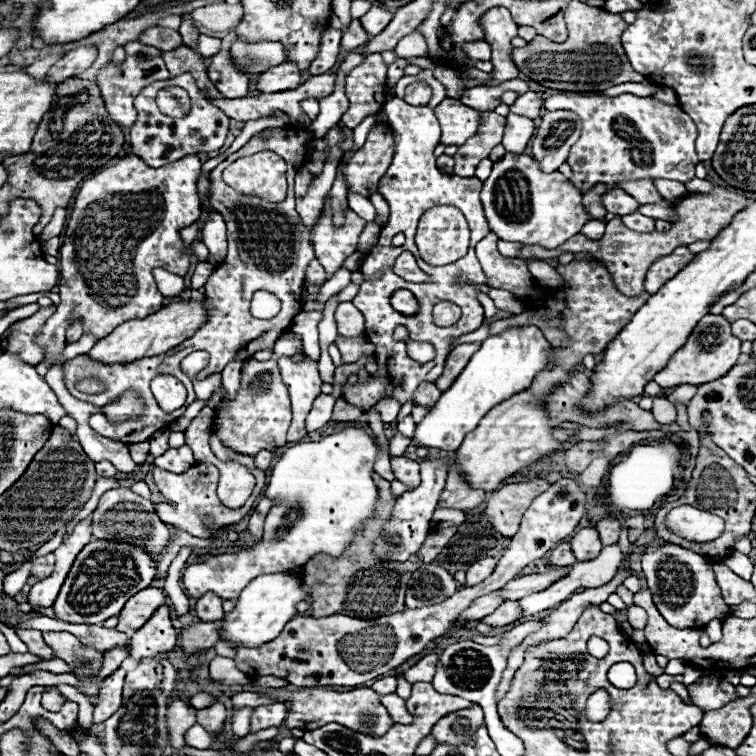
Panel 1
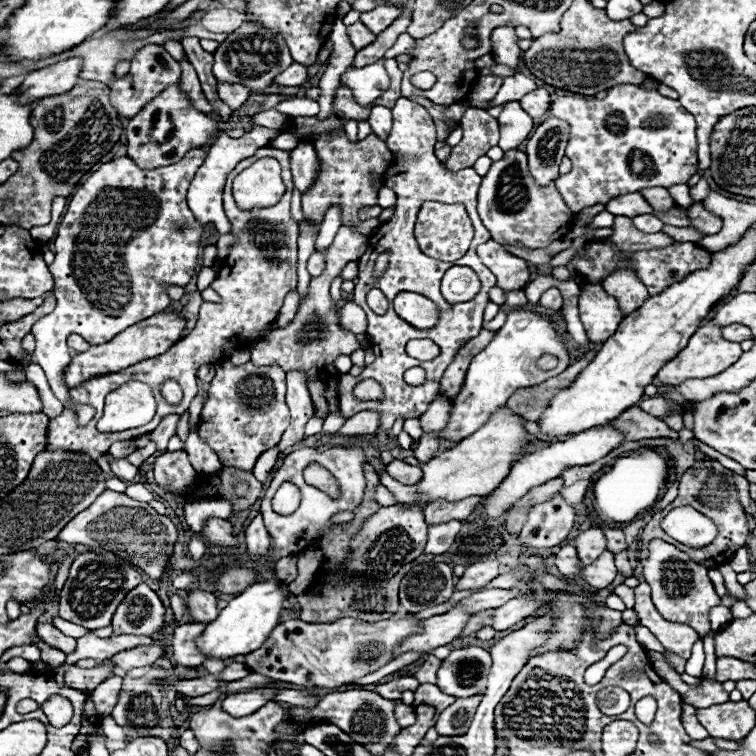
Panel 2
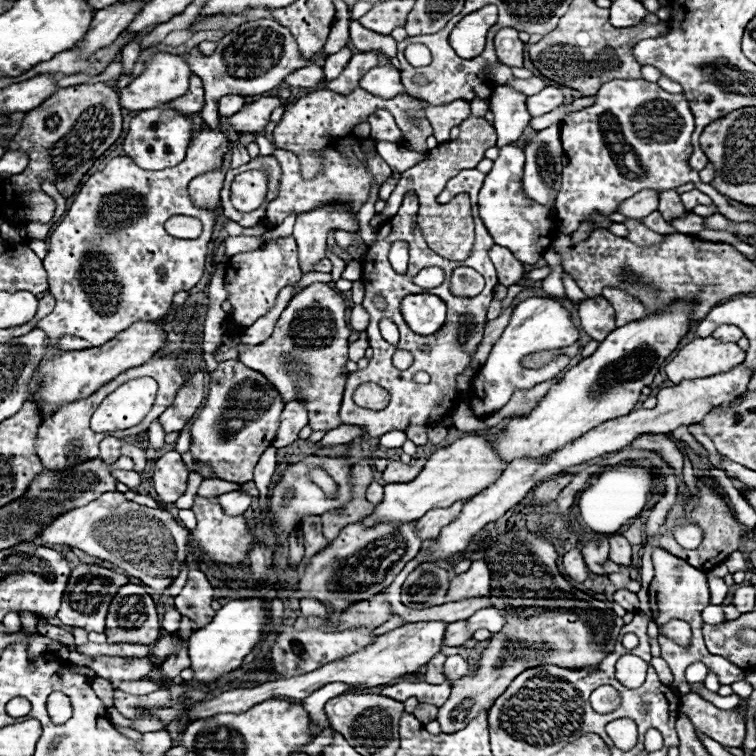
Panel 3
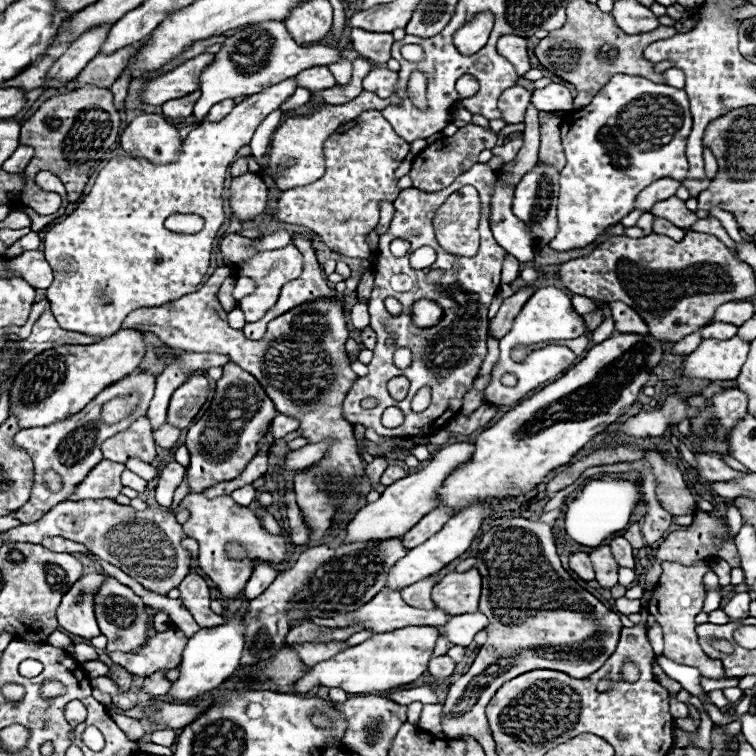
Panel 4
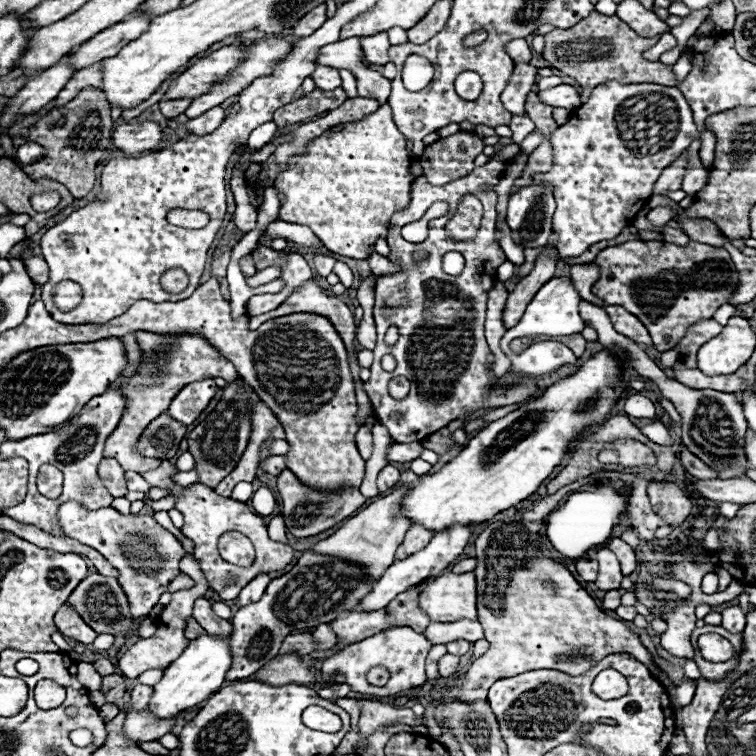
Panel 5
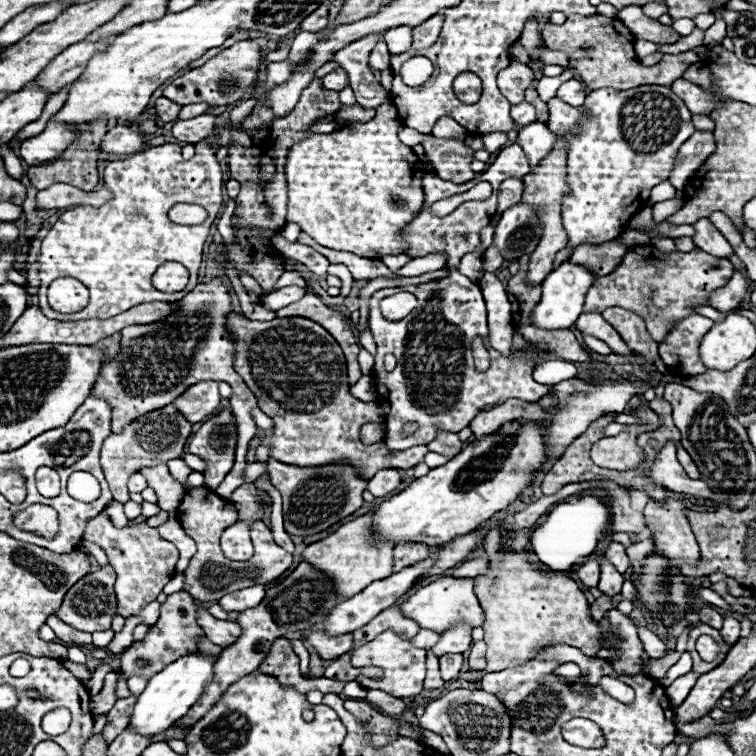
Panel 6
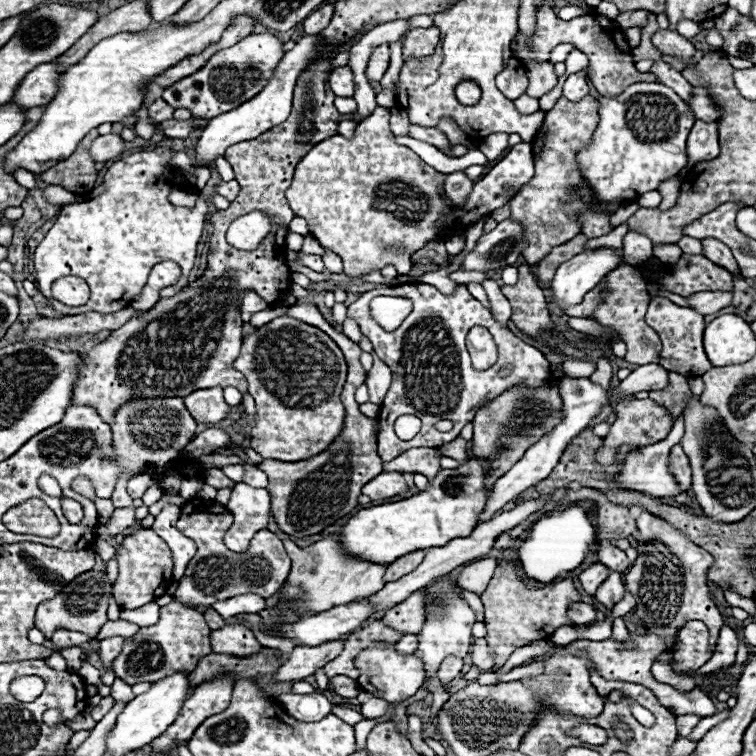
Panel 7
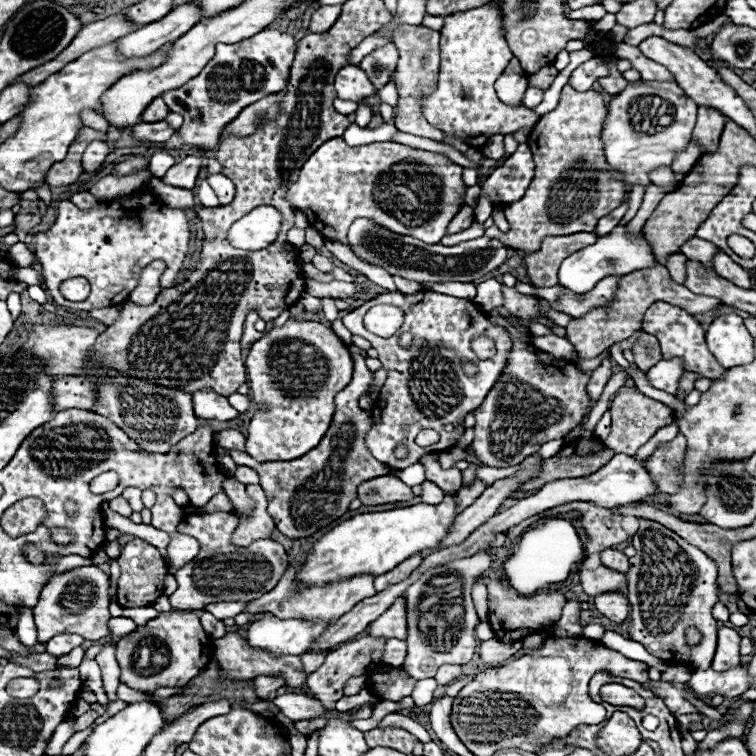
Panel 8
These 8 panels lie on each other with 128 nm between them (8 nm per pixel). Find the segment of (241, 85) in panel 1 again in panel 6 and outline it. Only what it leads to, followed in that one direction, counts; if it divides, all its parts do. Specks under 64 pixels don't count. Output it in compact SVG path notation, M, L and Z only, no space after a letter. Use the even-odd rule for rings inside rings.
M202 114L202 116L196 116L192 120L176 120L172 126L172 136L186 142L186 144L200 142L214 132L214 128L216 128L214 118L216 116Z

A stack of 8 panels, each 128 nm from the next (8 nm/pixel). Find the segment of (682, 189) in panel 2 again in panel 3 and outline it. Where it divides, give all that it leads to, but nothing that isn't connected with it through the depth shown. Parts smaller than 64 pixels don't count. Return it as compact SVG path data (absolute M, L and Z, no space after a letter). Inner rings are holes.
M690 190L690 192L686 192L686 194L682 194L680 196L682 198L682 202L684 202L684 206L688 206L690 210L696 206L696 204L706 204L706 206L710 206L712 204L712 200L704 194L704 192L700 192L700 190Z

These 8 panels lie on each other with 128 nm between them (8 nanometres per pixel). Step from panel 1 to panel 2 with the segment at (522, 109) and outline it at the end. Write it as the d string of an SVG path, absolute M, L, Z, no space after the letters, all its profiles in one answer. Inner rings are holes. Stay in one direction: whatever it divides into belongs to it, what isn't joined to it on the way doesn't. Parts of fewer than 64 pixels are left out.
M536 88L534 92L526 94L522 100L520 100L522 108L532 116L532 118L542 118L548 110L550 110L550 94L544 90L544 88Z

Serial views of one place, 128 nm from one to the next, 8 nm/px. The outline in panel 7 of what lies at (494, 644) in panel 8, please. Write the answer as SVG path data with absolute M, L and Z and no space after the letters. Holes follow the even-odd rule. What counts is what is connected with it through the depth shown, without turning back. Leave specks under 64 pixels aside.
M480 638L480 640L474 642L472 662L474 662L474 666L478 666L480 670L492 670L492 668L494 668L494 654L492 654L492 650L488 648L488 642L486 642L484 638Z

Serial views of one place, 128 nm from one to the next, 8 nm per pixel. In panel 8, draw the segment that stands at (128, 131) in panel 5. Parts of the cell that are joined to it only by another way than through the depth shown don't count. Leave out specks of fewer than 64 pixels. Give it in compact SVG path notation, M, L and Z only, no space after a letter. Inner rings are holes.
M94 140L92 144L88 144L88 148L82 156L84 172L96 172L102 166L104 158L108 156L108 148L110 148L108 142L102 142L102 140Z

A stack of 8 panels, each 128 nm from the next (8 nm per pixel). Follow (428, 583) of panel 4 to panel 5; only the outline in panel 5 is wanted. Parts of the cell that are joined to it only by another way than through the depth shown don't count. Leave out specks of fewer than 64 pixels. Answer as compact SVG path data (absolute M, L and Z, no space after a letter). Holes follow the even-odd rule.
M410 588L402 594L398 594L388 606L386 606L386 616L388 616L388 624L394 626L410 626L416 632L424 632L424 628L430 624L428 616L418 608L416 604L416 596L418 596L418 588Z

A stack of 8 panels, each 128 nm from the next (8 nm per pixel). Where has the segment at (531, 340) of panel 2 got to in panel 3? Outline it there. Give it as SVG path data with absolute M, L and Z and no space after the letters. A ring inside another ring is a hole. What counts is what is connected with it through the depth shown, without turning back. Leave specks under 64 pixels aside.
M532 296L524 302L520 302L514 308L514 312L510 316L510 324L506 326L502 338L494 344L486 364L472 380L470 410L474 412L474 416L482 418L482 414L490 416L490 414L498 412L500 406L504 406L510 400L514 388L528 390L544 380L552 380L570 364L570 358L560 354L554 360L550 360L546 366L542 366L538 370L528 370L528 368L520 366L520 360L526 354L540 352L540 350L552 350L552 348L564 348L564 346L574 344L576 340L578 340L578 326L572 322L572 314L562 306L562 302L558 298Z

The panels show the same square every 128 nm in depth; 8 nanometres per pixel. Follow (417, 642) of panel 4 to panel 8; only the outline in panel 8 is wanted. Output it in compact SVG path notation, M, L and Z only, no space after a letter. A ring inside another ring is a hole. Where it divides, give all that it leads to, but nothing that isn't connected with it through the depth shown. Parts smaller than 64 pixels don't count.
M378 666L378 670L370 676L370 690L382 700L400 702L404 696L412 694L416 680L412 680L402 668Z

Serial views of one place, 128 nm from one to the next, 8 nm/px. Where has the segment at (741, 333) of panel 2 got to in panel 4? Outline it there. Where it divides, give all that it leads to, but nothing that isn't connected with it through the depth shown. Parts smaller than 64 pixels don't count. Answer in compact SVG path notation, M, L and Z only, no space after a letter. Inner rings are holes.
M712 322L700 330L700 338L716 338L716 340L728 340L728 336L734 336L738 332L738 326L734 324L724 324L724 322Z

